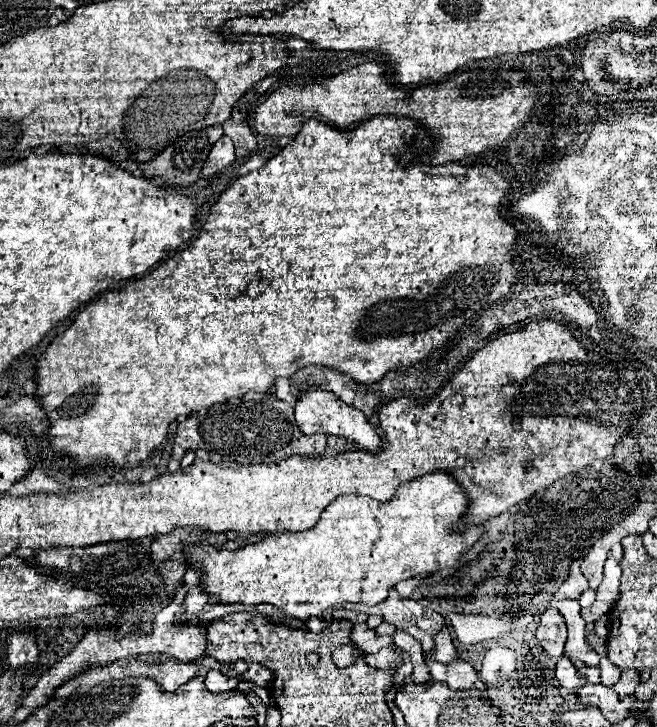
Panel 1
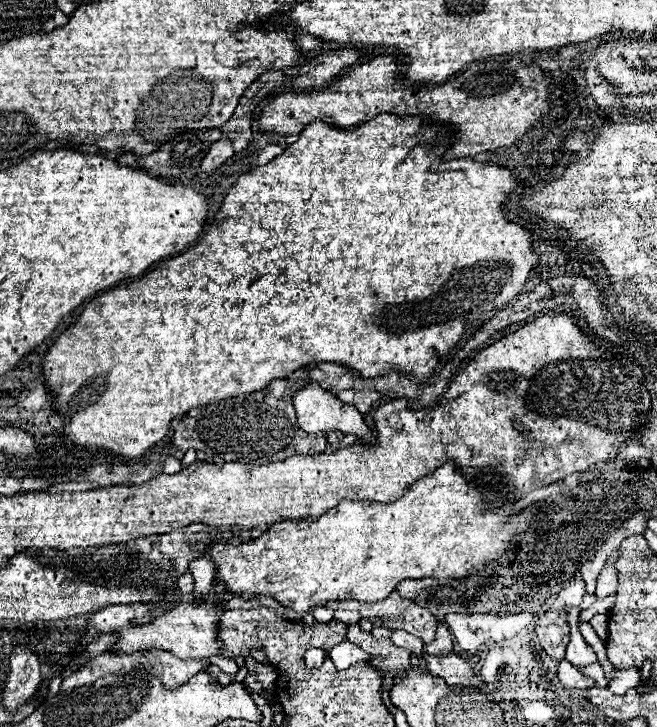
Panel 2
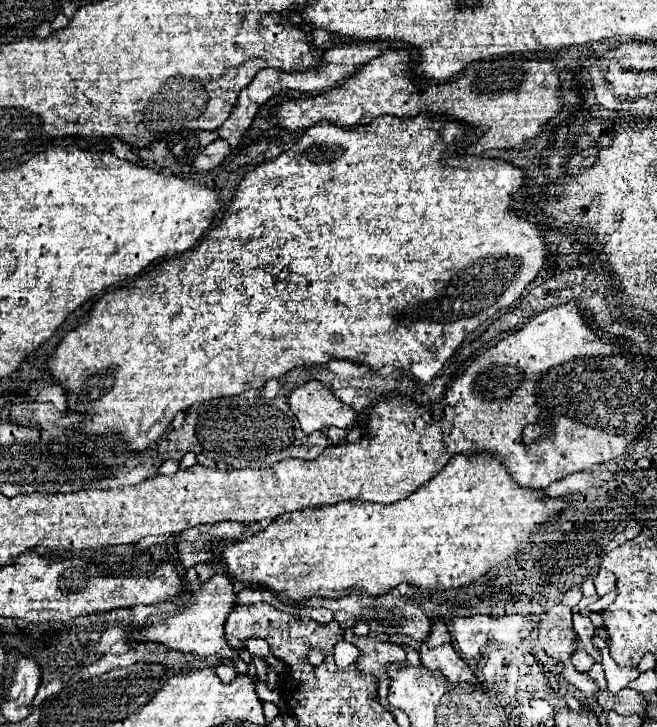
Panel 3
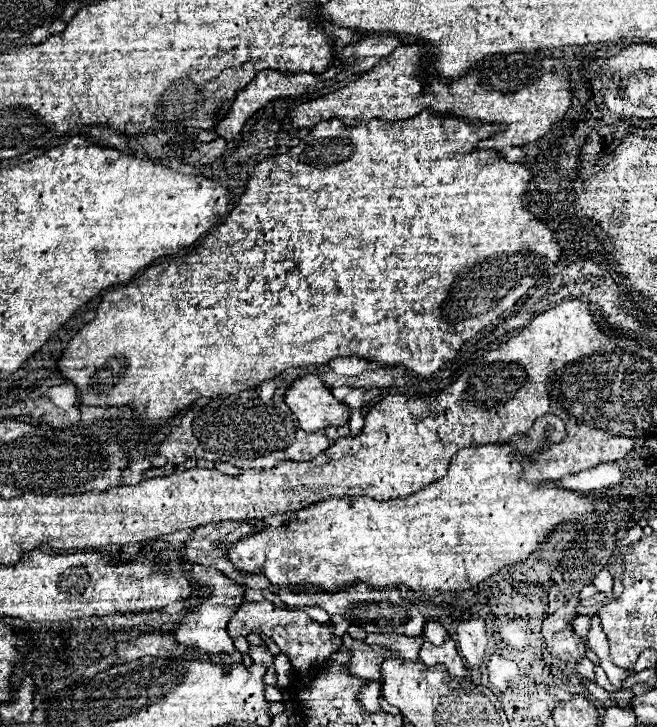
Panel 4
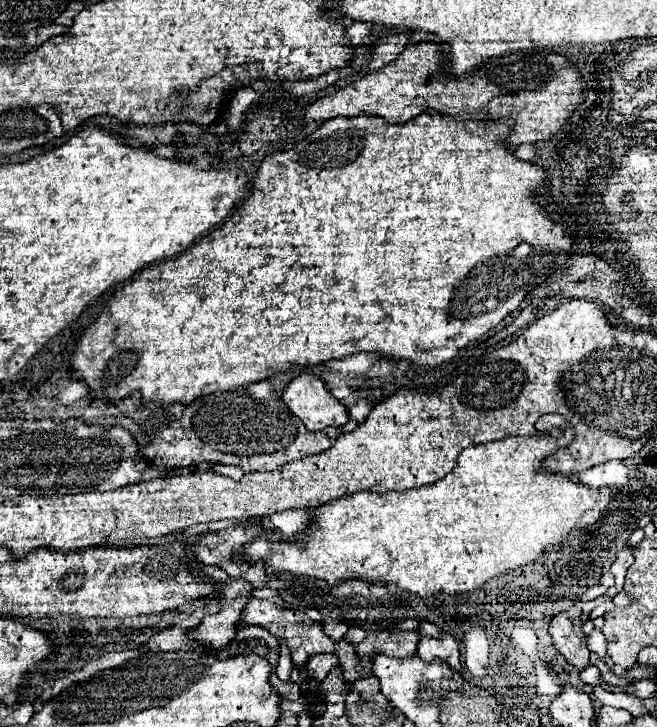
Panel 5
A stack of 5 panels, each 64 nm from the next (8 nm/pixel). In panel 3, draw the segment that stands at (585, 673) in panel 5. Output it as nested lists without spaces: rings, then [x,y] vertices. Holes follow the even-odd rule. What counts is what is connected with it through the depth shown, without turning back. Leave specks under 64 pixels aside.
[[[576,642],[576,650],[572,652],[570,662],[574,664],[574,668],[576,668],[578,672],[588,672],[596,660],[594,660],[594,658],[592,658],[584,648],[582,648],[580,642]]]

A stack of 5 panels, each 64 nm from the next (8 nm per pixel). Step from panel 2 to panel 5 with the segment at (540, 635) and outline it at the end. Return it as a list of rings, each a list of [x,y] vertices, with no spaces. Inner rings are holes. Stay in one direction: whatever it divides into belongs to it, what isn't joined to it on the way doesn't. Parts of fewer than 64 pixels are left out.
[[[572,606],[570,610],[560,612],[550,620],[548,634],[558,654],[562,654],[572,666],[584,668],[588,664],[590,652],[586,648],[586,636],[578,628],[578,618],[580,618],[578,606]]]

